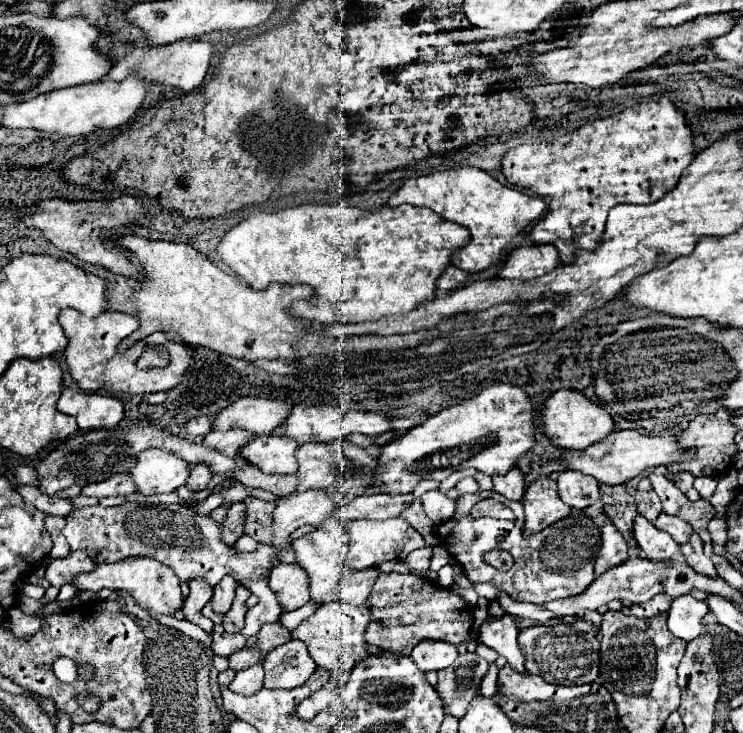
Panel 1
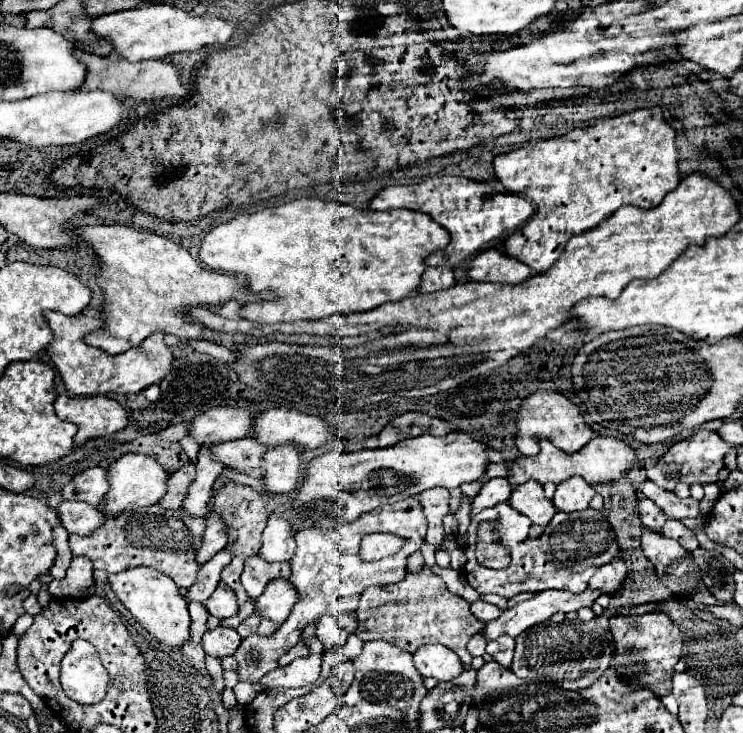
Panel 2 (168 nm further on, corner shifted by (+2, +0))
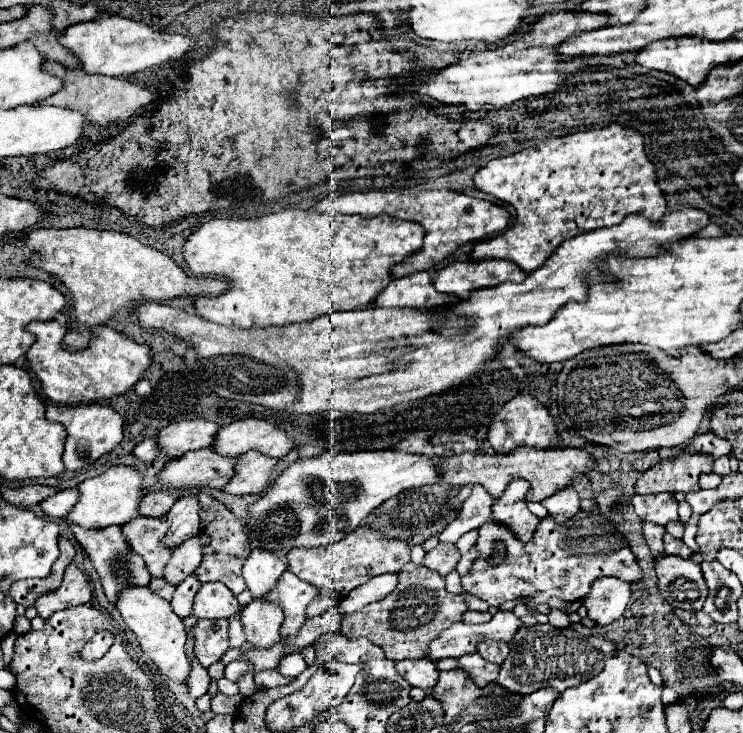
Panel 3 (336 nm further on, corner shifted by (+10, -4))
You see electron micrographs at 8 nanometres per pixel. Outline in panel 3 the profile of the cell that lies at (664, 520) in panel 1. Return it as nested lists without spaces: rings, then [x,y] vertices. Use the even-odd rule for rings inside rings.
[[[666,534],[664,536],[664,546],[666,546],[666,554],[672,554],[672,556],[680,556],[680,558],[690,558],[692,556],[692,550],[678,538]]]

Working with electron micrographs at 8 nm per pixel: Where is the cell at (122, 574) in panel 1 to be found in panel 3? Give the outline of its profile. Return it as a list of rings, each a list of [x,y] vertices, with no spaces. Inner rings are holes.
[[[124,588],[118,596],[118,604],[116,608],[120,610],[126,626],[134,632],[140,648],[148,654],[148,658],[158,666],[158,670],[168,676],[170,680],[178,682],[178,684],[186,684],[188,676],[190,676],[190,662],[188,656],[184,652],[184,644],[186,644],[186,628],[182,624],[182,618],[178,618],[172,608],[170,602],[152,594],[150,588]]]

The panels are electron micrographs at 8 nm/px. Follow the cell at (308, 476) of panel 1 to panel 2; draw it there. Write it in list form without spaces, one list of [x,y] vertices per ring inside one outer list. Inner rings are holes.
[[[276,446],[264,454],[264,484],[270,492],[290,494],[294,492],[302,478],[304,470],[300,470],[300,452],[292,446]]]

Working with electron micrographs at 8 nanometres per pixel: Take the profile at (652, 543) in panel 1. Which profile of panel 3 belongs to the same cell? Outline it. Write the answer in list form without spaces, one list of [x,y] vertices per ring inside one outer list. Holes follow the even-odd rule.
[[[660,556],[660,558],[656,558],[656,574],[658,574],[658,580],[660,580],[660,588],[668,588],[678,578],[686,578],[690,582],[700,584],[702,586],[700,608],[702,608],[708,594],[706,594],[706,584],[704,584],[700,564],[696,564],[694,560],[684,560],[680,556]]]

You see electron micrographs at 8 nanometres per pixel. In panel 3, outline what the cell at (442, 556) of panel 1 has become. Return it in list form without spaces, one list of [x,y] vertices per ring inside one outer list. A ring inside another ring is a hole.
[[[456,570],[450,572],[448,576],[444,576],[444,580],[446,580],[446,588],[450,592],[454,592],[454,594],[466,594],[466,590],[462,588],[462,582],[460,582],[460,574]]]

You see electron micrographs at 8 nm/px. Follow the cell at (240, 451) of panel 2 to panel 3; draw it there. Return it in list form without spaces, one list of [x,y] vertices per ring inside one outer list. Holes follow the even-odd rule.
[[[212,448],[186,452],[184,456],[170,460],[156,480],[168,490],[192,490],[192,488],[222,488],[232,478],[234,458],[216,454]]]

